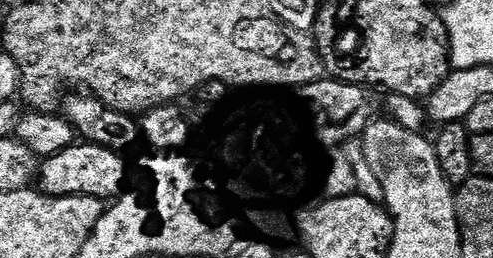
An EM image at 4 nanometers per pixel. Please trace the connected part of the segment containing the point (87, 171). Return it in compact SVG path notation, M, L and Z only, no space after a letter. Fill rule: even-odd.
M76 144L65 148L65 152L57 152L51 158L42 159L37 182L42 193L49 194L52 198L89 196L111 200L124 193L128 185L127 166L123 163L123 158L122 153L114 150L90 144Z

